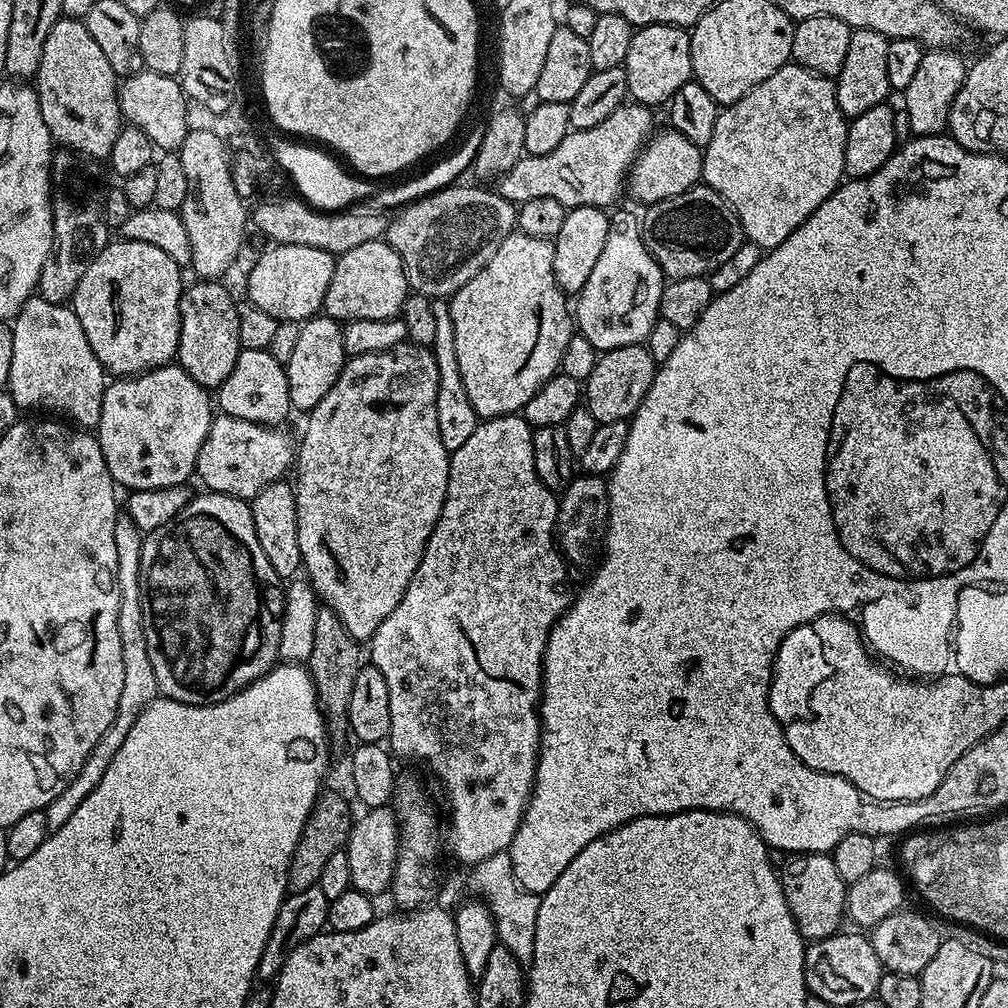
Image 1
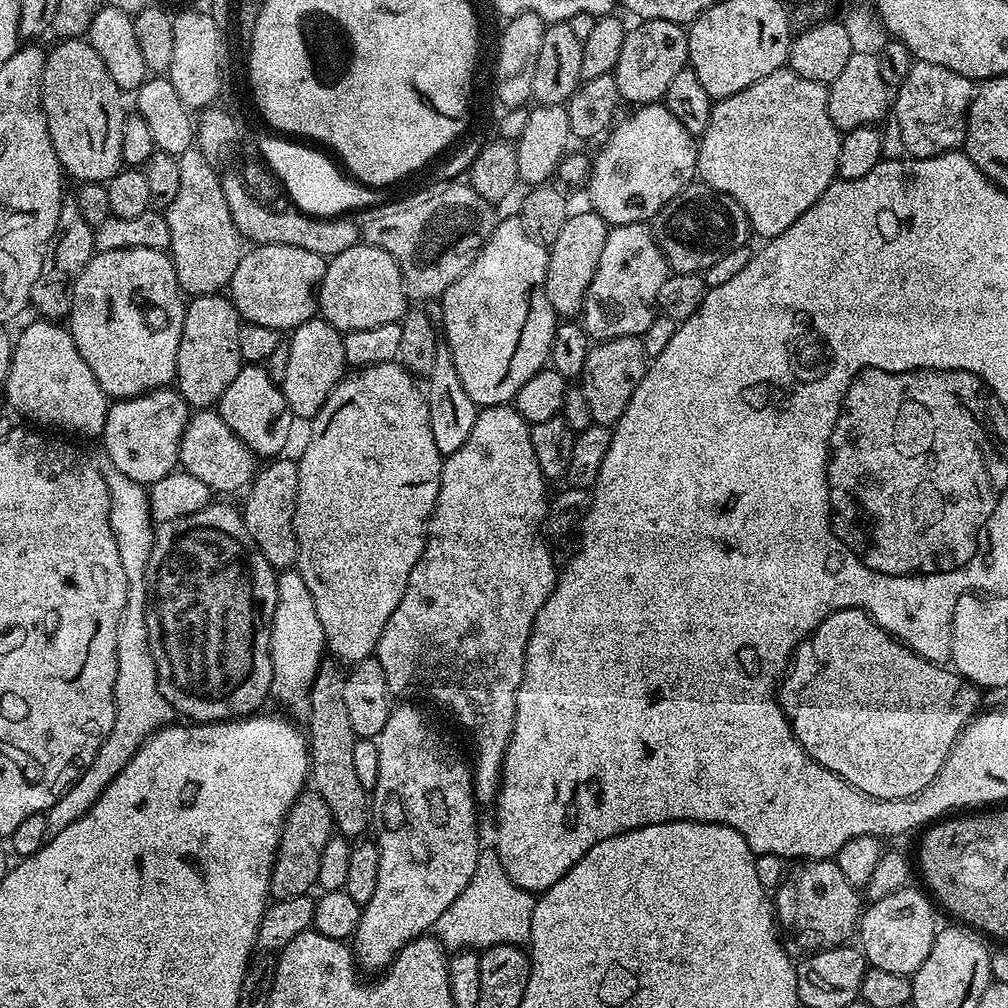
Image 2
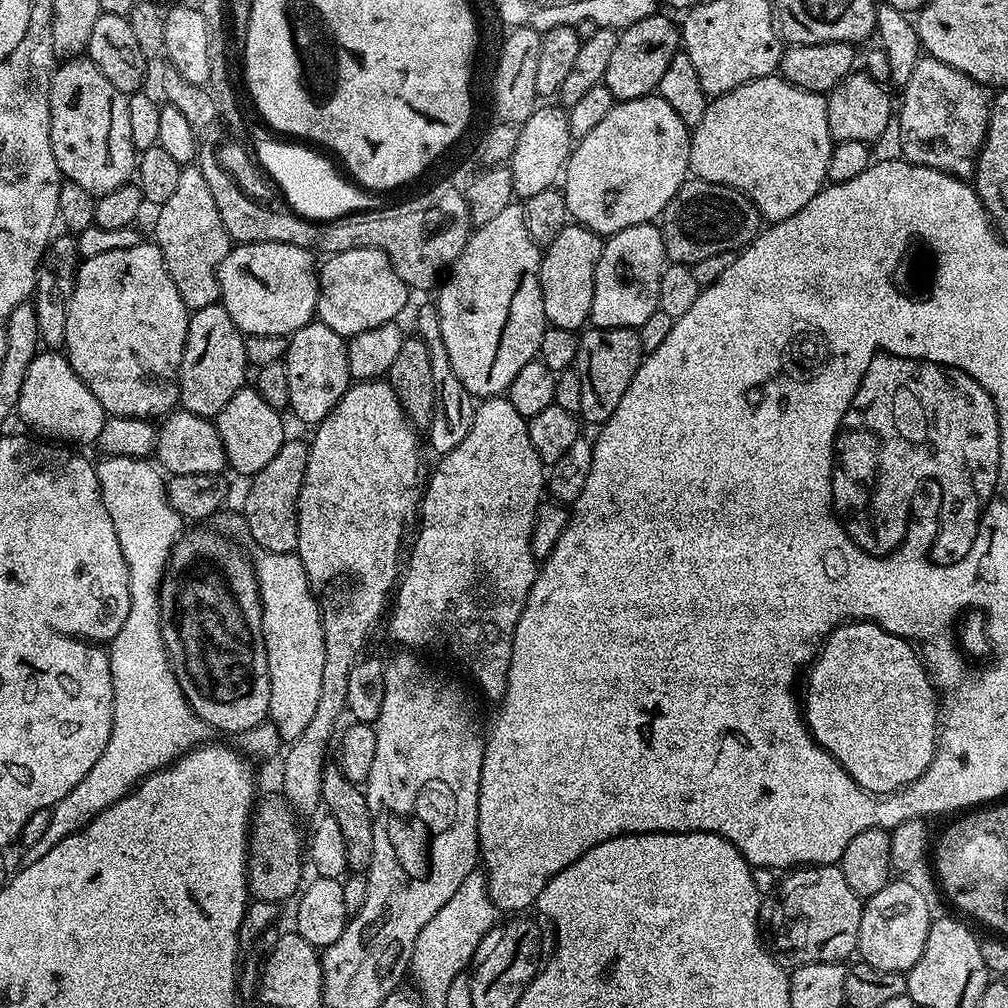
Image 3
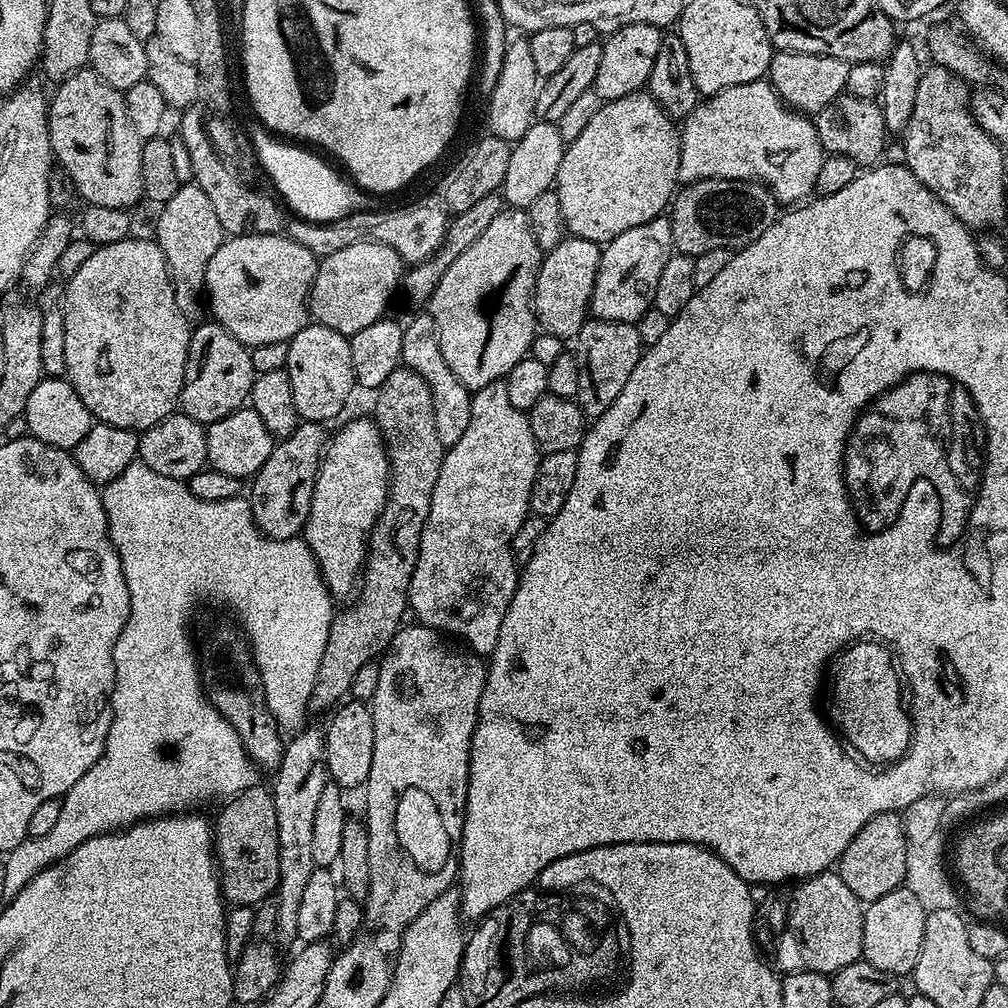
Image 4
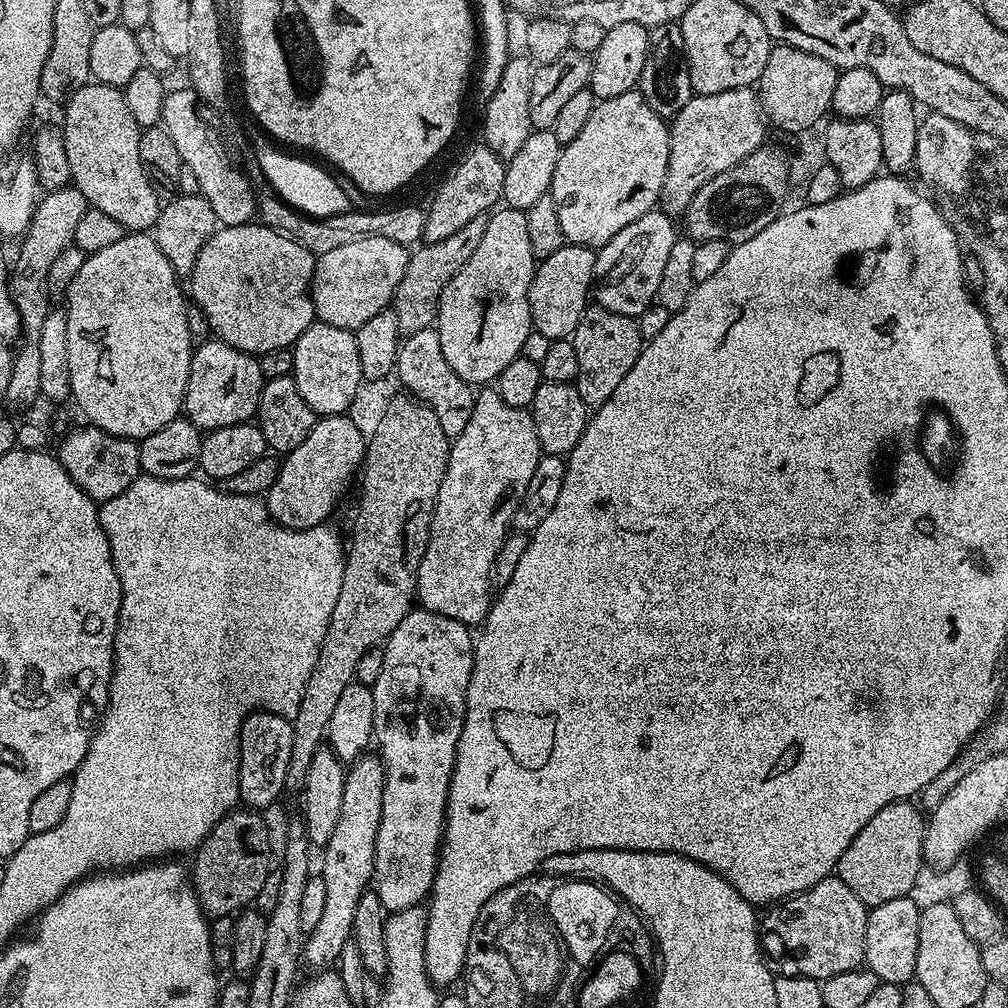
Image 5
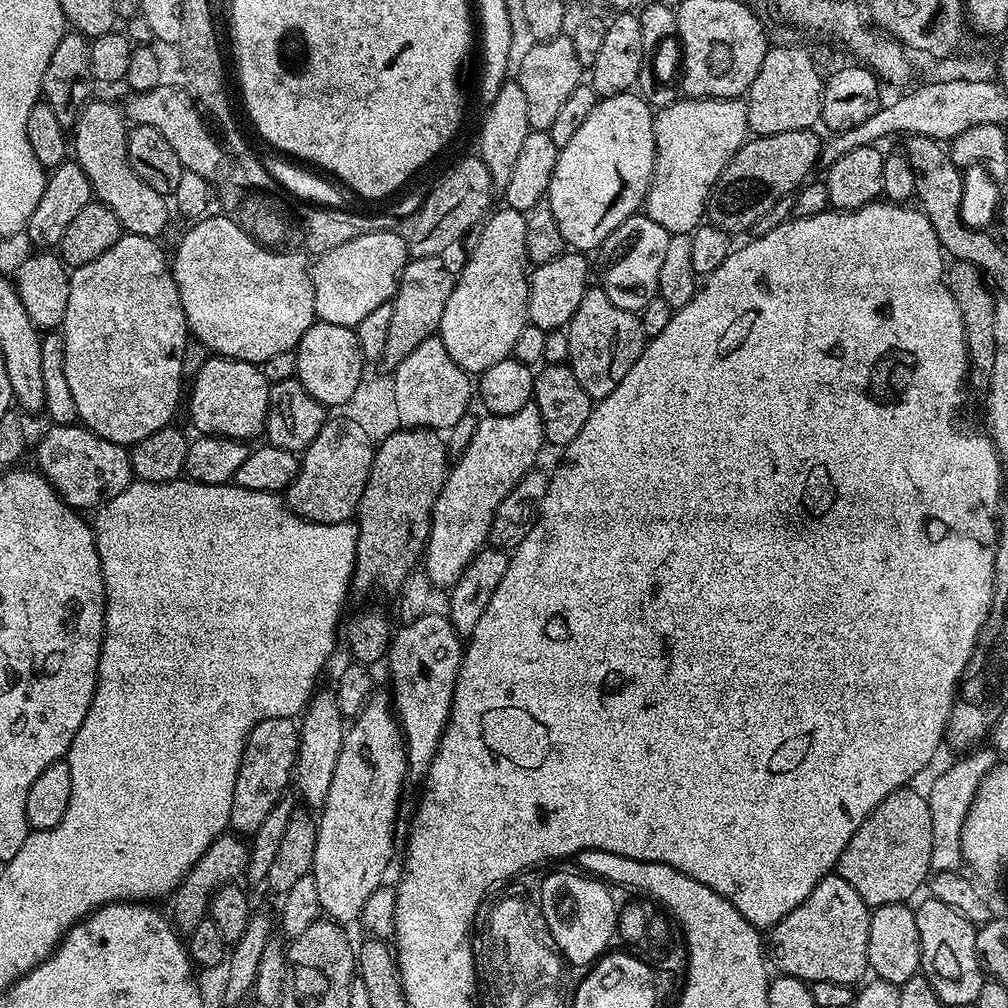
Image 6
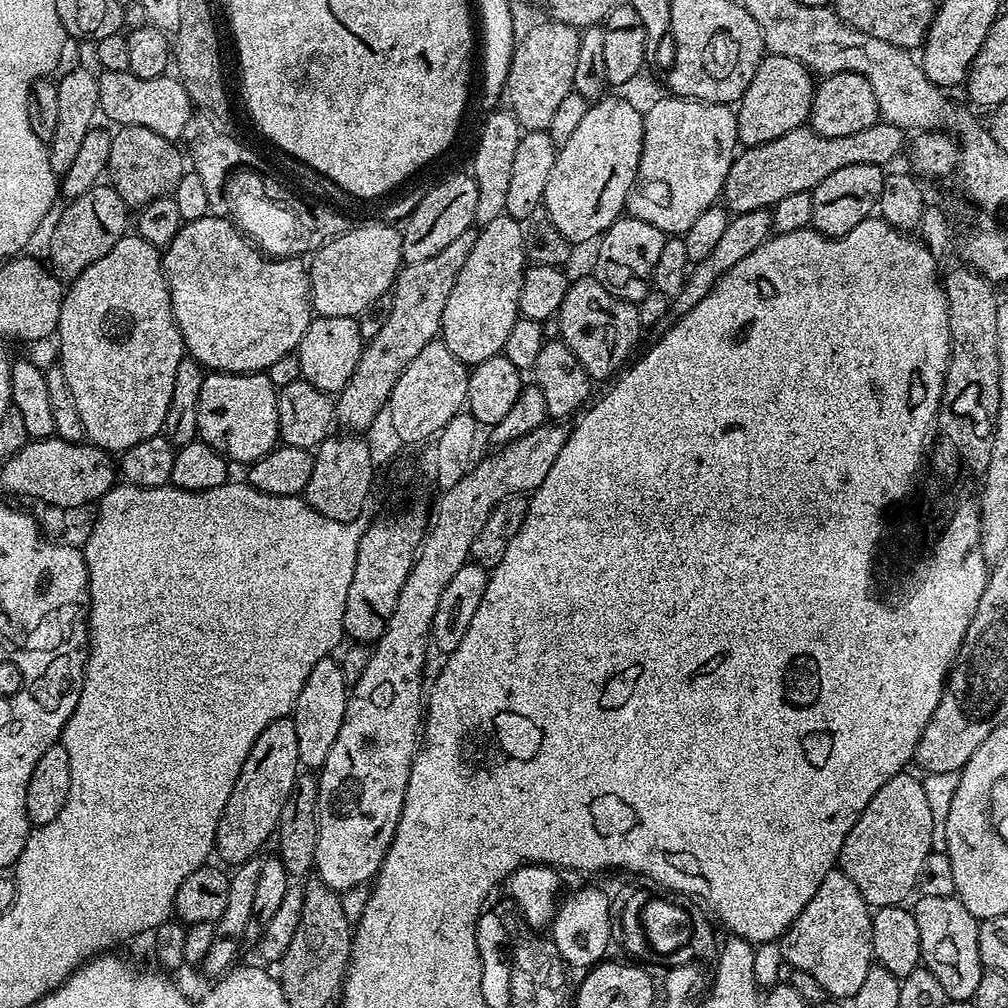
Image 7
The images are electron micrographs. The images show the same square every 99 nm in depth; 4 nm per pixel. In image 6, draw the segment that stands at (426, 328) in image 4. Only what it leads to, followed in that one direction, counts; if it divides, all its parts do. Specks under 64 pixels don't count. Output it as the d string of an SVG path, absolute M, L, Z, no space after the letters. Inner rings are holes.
M432 335L419 343L391 373L395 401L401 425L405 428L452 428L468 412L468 403L474 400L474 384L469 373L462 371L458 362L450 358L439 335Z

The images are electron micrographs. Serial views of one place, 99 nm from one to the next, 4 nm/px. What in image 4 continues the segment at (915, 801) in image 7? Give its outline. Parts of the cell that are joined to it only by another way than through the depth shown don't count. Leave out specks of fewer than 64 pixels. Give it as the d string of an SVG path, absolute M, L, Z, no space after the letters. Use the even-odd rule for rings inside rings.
M883 812L858 834L854 834L854 842L842 850L838 861L838 871L842 882L854 890L861 902L871 902L882 898L882 894L890 894L895 888L905 883L906 874L906 842L904 841L904 821L897 813Z

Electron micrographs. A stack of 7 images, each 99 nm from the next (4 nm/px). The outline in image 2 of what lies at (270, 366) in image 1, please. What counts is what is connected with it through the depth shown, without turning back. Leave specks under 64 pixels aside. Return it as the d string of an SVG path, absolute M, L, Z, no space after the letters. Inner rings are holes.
M244 364L238 370L238 375L222 394L218 401L218 411L222 422L238 434L238 438L257 458L276 458L288 444L292 436L294 417L287 405L283 390L279 383L272 380L264 366Z

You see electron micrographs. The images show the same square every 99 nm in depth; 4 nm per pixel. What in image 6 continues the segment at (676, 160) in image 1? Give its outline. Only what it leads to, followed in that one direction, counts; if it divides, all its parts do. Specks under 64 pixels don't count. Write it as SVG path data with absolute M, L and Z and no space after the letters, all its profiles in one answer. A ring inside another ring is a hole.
M632 90L597 99L586 123L570 137L566 146L559 149L546 199L565 245L569 249L592 254L604 245L614 230L618 230L618 226L622 226L622 222L626 222L626 218L637 215L644 207L656 165L654 109L643 96Z

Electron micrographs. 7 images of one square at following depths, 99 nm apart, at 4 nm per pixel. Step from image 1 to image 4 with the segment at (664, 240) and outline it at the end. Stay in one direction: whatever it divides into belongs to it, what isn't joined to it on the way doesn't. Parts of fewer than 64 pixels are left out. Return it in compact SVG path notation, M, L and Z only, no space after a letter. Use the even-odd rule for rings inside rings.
M699 180L697 184L684 184L675 193L670 205L672 246L681 256L700 256L706 250L730 248L739 250L753 244L778 219L778 201L765 184L755 180Z

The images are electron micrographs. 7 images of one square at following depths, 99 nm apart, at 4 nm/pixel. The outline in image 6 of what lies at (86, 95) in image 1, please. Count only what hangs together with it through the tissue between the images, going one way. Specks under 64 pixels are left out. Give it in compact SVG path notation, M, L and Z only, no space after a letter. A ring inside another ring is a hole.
M93 98L71 125L70 152L90 178L93 197L114 210L125 233L160 238L168 228L170 204L162 194L146 186L146 182L134 174L134 166L130 166L128 157L128 129L126 117L119 107L115 108L108 100Z

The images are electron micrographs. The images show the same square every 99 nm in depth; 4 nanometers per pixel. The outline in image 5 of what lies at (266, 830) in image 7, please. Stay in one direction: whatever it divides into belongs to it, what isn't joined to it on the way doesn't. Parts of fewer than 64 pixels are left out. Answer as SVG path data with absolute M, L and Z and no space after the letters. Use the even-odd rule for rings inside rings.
M257 710L250 712L242 722L240 731L240 800L249 809L265 810L280 795L285 795L286 789L286 766L290 766L290 750L294 750L294 728L293 721L287 716L279 716L273 712Z

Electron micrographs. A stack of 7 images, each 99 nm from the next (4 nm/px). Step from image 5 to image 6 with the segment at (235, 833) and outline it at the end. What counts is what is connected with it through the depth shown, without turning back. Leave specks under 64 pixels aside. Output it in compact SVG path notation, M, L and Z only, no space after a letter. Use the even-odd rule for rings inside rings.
M225 834L218 837L208 847L206 854L202 854L202 858L194 862L194 866L184 875L176 891L172 893L170 919L181 937L188 937L194 930L194 926L198 926L198 922L202 922L209 915L213 894L224 885L239 881L245 875L250 848L245 841L243 844L239 839L243 840L236 834Z

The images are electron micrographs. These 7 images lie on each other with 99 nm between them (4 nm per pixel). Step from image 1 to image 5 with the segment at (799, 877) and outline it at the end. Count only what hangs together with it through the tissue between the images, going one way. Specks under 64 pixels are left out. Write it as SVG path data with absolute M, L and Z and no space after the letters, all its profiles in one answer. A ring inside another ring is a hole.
M833 874L797 896L789 896L777 908L780 909L762 920L762 948L776 976L805 976L819 982L864 964L869 909L839 876Z

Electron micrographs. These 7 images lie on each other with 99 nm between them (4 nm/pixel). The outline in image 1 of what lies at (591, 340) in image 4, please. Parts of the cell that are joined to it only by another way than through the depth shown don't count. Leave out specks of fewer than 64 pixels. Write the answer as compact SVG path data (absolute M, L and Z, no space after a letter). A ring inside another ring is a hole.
M644 344L622 346L618 350L601 352L596 357L594 370L586 381L586 407L594 414L597 424L628 420L636 413L636 407L646 398L646 390L656 377L658 362L648 353Z

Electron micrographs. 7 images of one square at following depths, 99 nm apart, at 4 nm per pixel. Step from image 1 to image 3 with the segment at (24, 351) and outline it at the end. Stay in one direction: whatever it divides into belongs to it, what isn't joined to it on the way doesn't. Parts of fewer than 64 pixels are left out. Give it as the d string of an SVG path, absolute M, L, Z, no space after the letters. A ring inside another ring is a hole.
M41 350L34 362L30 362L30 370L26 370L26 378L22 381L22 394L18 394L15 415L18 420L20 416L22 423L29 424L37 437L64 446L95 445L106 419L102 402L98 402L98 398L90 394L90 386L74 374L67 355L56 350Z

